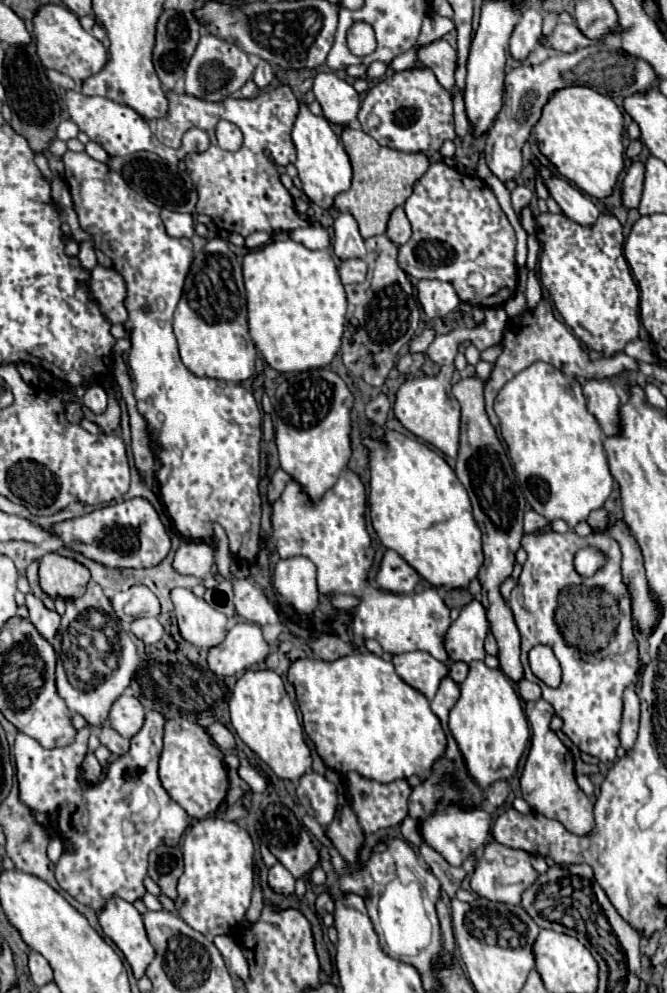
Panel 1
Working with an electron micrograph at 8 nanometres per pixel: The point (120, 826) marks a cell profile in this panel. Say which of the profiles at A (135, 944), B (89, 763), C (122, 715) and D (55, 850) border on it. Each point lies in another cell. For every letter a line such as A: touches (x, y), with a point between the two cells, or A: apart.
A: touches (119, 898)
B: touches (81, 775)
C: touches (140, 728)
D: touches (64, 848)

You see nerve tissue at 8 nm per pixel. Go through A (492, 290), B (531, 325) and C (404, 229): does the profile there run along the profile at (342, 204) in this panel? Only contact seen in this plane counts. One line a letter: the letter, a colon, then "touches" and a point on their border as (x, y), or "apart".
A: touches (415, 181)
B: apart
C: touches (389, 217)

